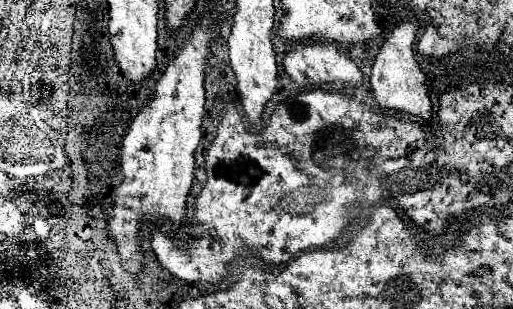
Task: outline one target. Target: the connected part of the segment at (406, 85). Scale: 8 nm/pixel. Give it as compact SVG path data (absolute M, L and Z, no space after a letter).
M400 23L394 27L394 31L388 33L384 45L380 47L380 53L376 55L372 75L370 75L370 87L374 93L376 103L382 109L392 109L400 113L410 113L420 119L432 117L432 101L428 97L428 85L426 75L418 67L414 59L414 37L418 31L418 23Z

